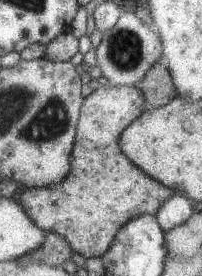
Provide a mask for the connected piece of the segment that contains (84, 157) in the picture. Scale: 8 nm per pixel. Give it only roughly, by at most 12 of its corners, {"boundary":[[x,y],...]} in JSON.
{"boundary":[[100,86],[80,112],[72,171],[18,195],[45,231],[102,257],[175,190],[120,142],[147,109]]}

